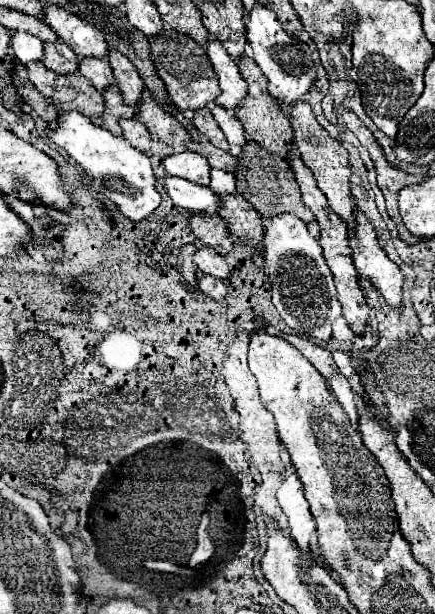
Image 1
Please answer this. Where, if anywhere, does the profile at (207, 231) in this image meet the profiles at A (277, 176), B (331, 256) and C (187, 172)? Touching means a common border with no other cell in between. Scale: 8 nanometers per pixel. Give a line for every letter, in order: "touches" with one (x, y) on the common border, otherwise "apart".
A: apart
B: apart
C: apart

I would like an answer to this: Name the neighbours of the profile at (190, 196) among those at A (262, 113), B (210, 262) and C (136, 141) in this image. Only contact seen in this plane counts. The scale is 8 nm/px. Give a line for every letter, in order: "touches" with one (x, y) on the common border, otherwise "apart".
A: apart
B: apart
C: apart

